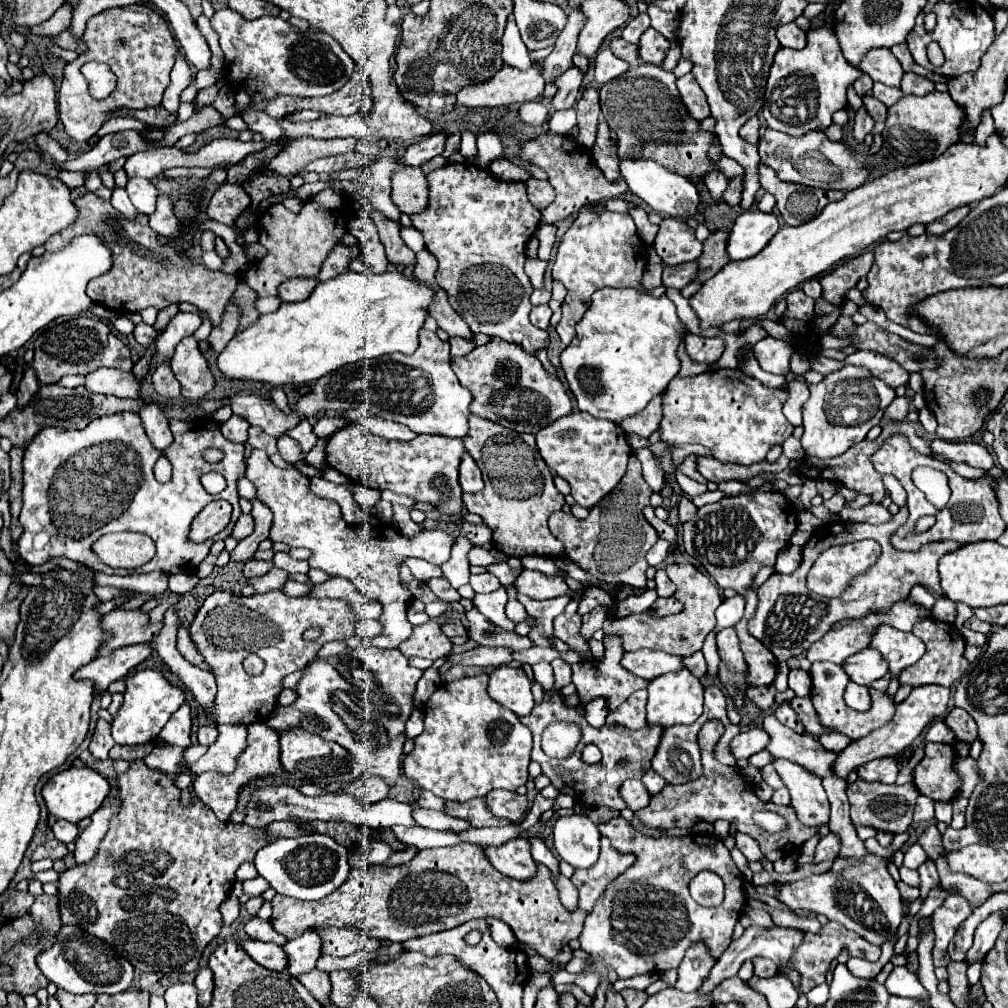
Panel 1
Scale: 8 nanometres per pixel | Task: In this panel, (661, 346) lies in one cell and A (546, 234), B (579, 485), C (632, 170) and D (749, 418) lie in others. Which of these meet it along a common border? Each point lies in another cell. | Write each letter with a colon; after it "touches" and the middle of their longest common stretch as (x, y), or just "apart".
A: apart
B: touches (598, 417)
C: apart
D: touches (669, 382)

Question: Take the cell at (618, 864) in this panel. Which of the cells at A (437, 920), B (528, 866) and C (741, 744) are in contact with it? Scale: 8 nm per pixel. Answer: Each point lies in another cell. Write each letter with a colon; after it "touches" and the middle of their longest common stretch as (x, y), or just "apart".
A: touches (581, 909)
B: apart
C: apart

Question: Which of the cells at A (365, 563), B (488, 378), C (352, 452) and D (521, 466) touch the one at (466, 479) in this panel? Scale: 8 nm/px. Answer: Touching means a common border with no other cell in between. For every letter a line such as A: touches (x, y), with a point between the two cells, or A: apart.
A: apart
B: apart
C: touches (458, 473)
D: touches (481, 474)

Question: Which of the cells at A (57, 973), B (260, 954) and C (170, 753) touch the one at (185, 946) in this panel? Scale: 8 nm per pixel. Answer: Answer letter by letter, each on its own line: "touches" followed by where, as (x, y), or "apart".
A: touches (106, 942)
B: apart
C: touches (157, 770)

